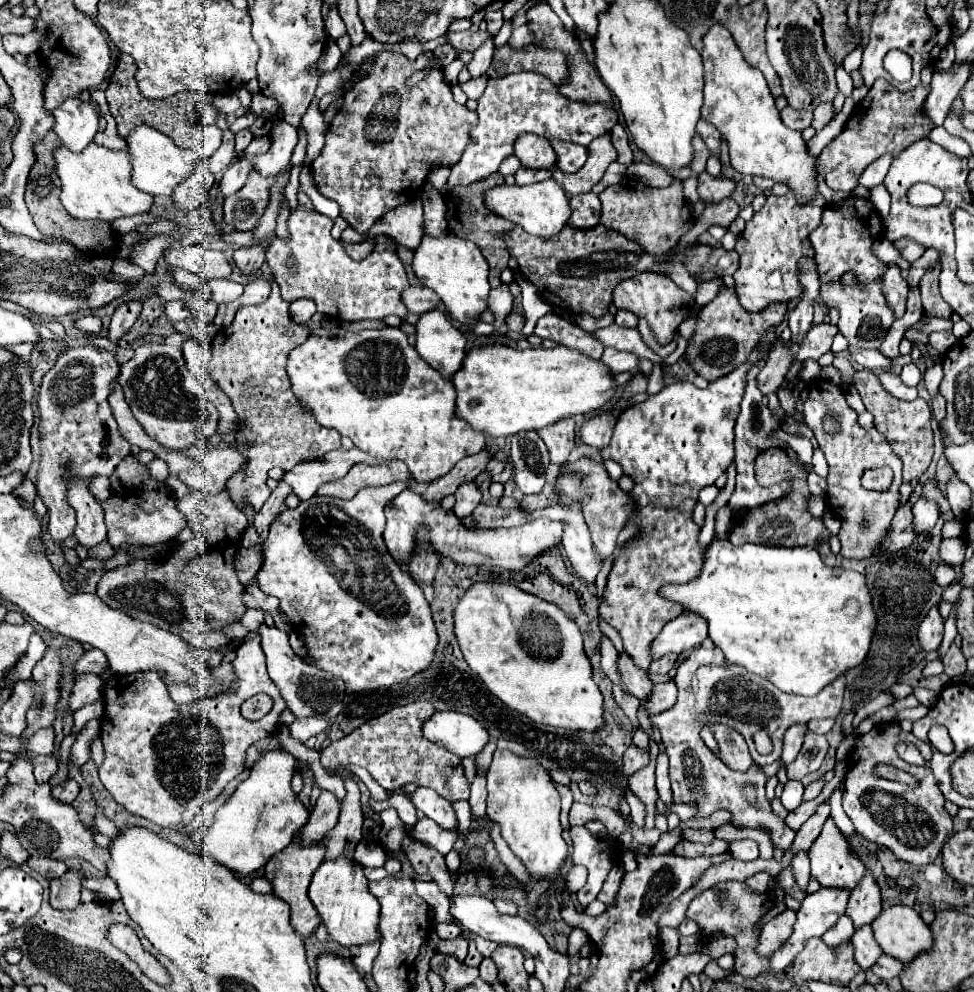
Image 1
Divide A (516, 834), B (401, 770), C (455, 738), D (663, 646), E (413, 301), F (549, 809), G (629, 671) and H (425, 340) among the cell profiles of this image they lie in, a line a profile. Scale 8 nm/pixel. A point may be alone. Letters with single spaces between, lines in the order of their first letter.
A F
B
C
D
E
G
H

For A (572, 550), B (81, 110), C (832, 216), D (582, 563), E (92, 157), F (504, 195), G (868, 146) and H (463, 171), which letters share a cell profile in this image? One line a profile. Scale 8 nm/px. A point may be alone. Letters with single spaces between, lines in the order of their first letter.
A D
B
C
E
F
G
H

